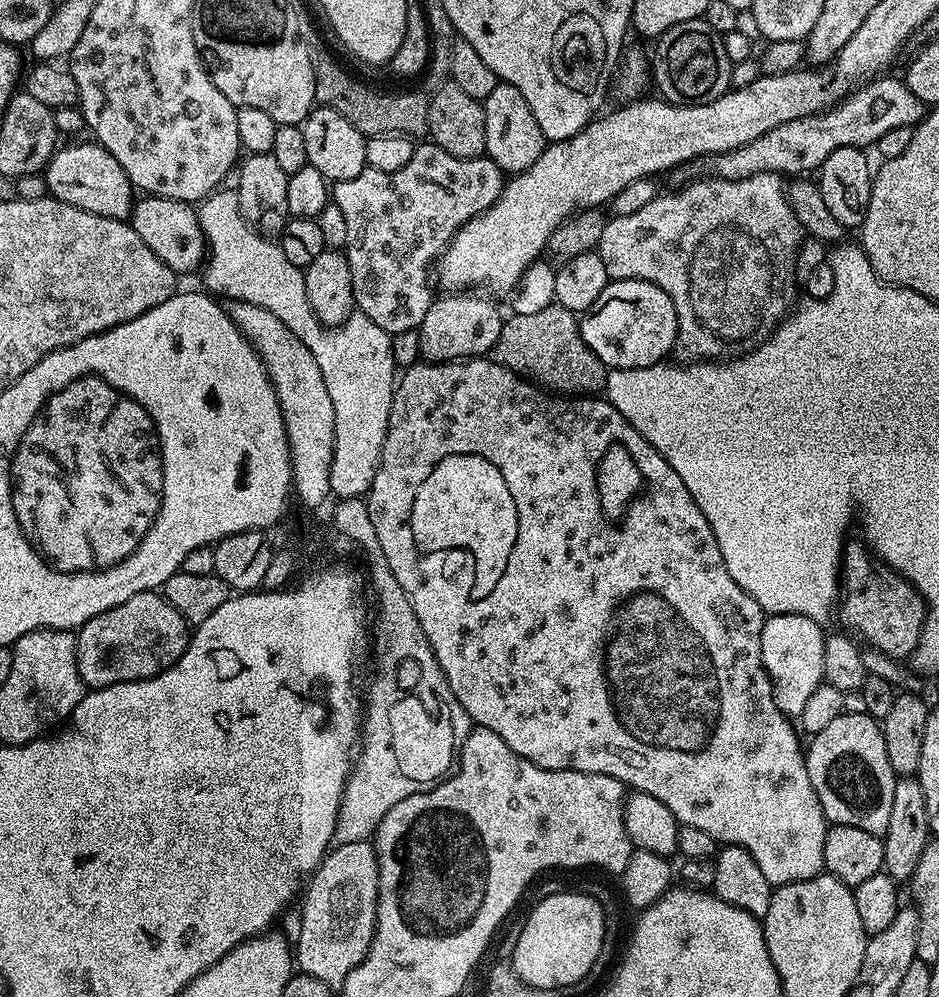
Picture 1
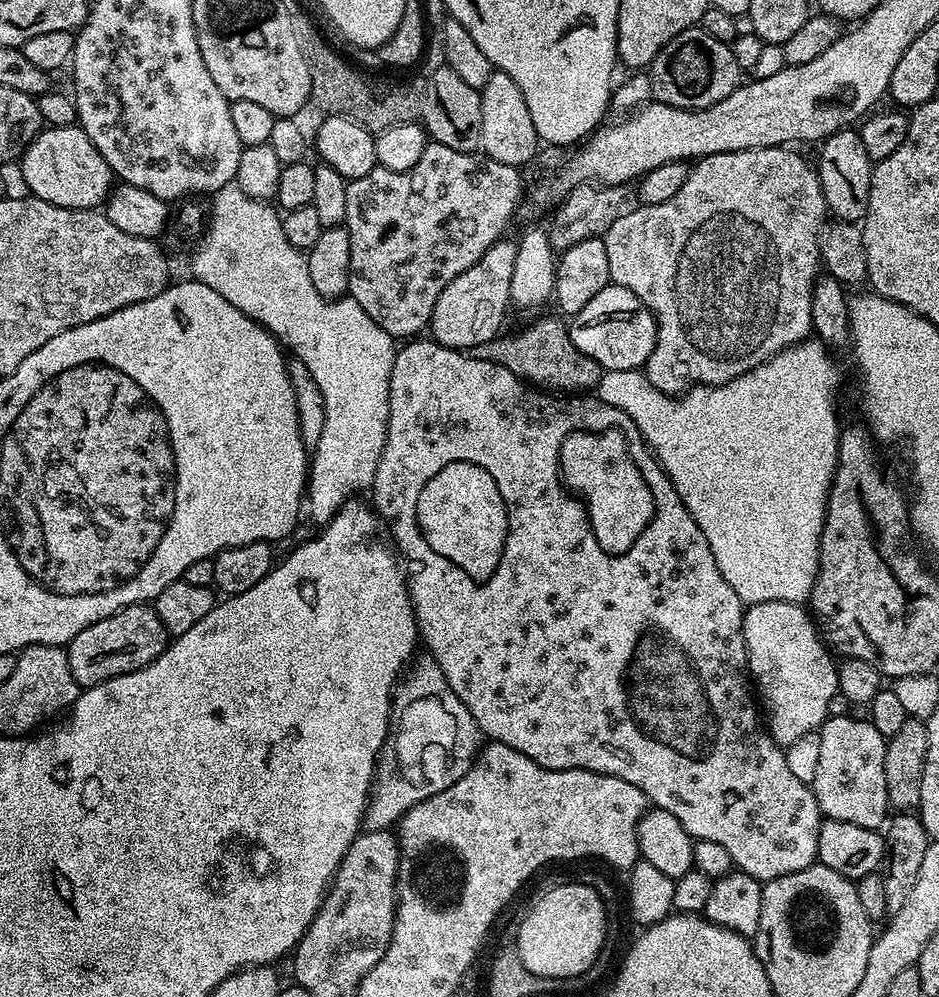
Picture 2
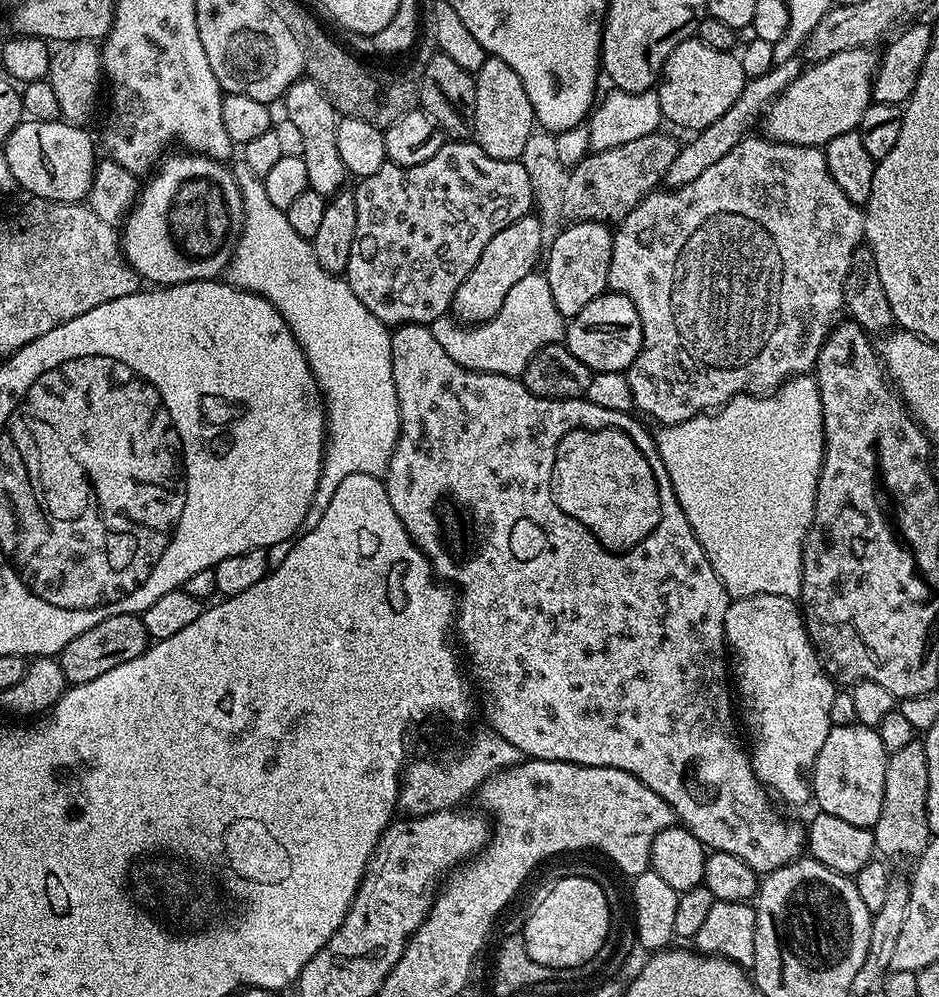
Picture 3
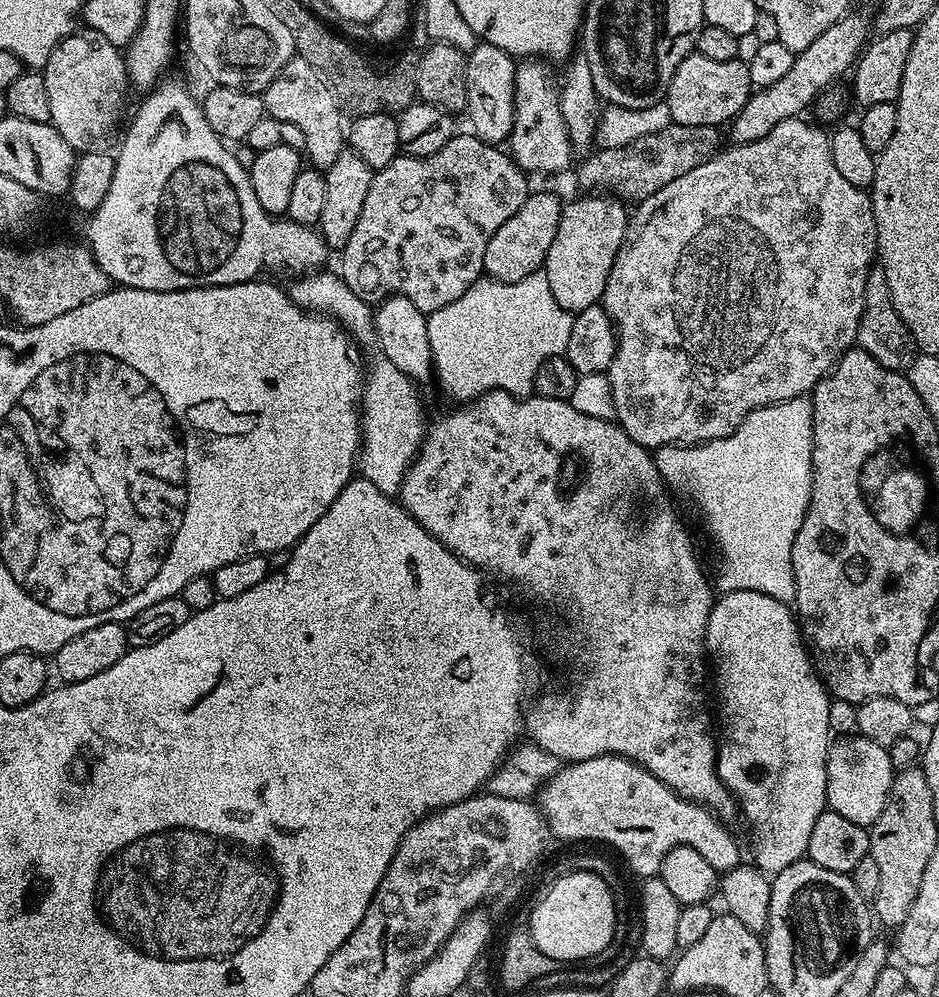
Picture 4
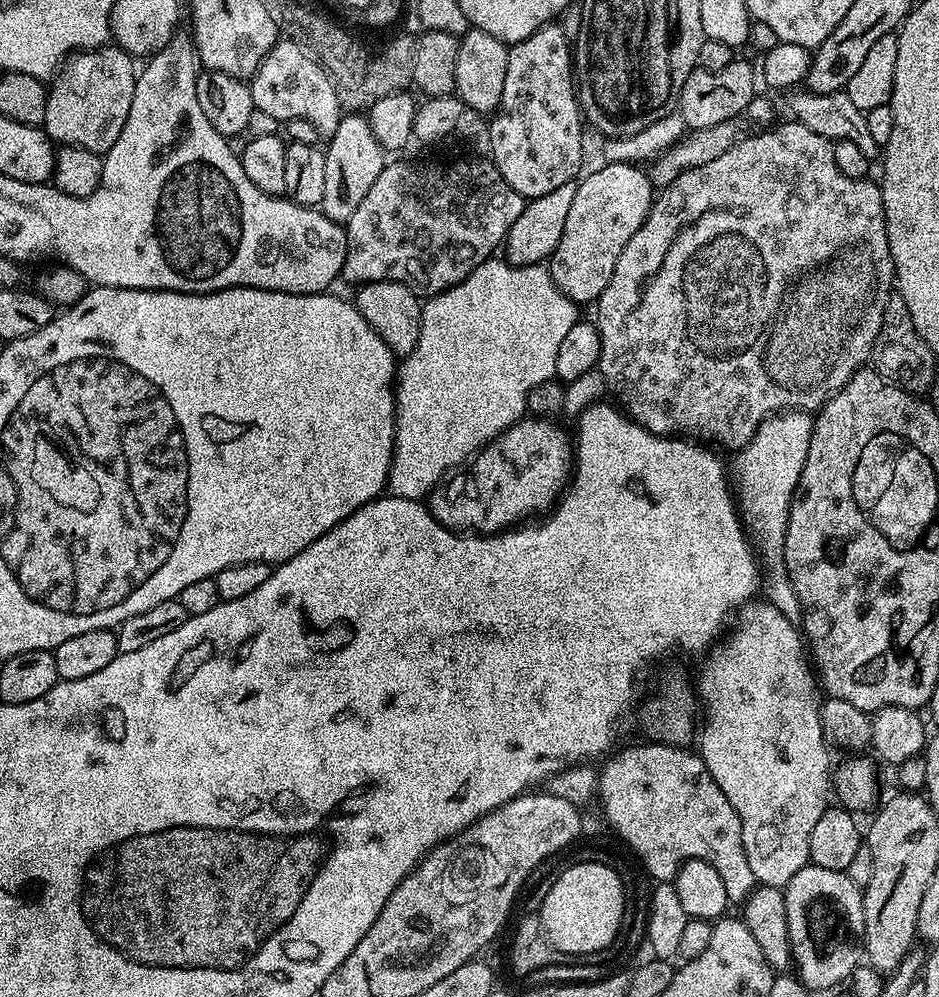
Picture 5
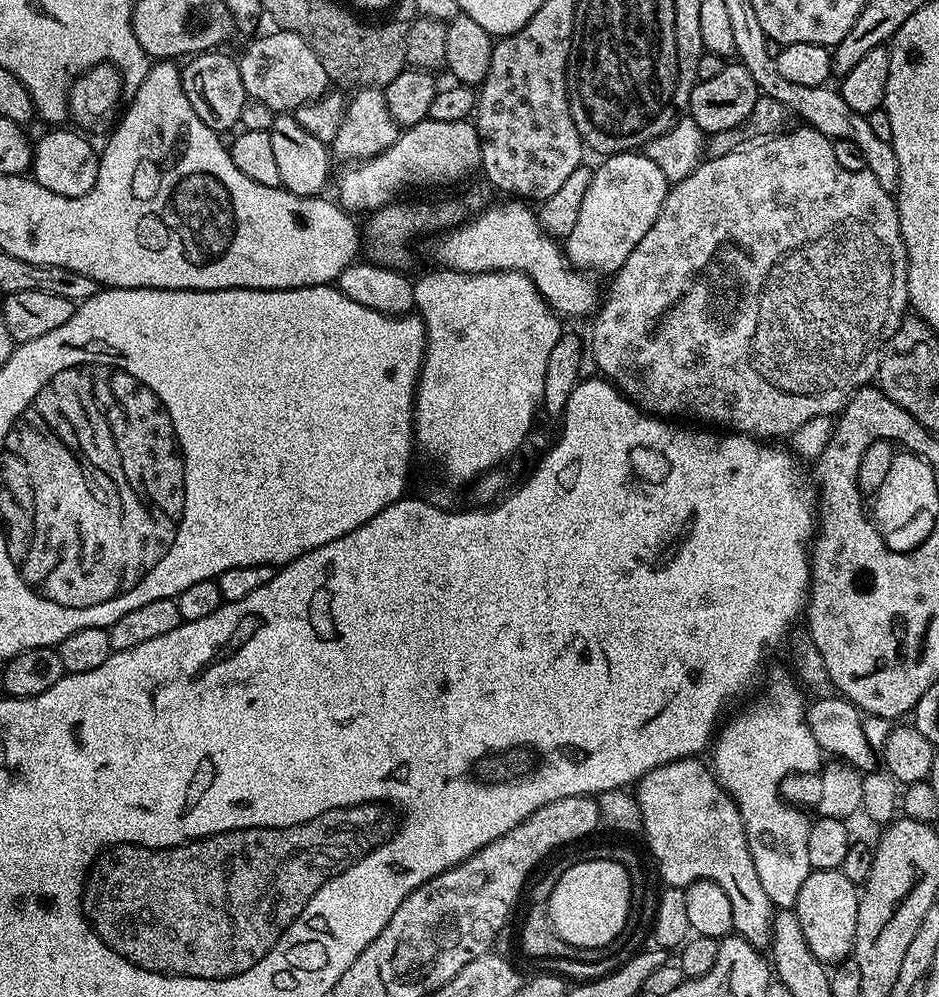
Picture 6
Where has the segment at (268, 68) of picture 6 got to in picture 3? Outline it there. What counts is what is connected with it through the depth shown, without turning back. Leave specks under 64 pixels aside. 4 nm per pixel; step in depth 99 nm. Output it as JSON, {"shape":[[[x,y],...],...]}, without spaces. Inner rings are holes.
{"shape":[[[301,78],[284,91],[282,105],[283,115],[302,133],[302,150],[306,162],[306,178],[308,186],[318,194],[331,198],[345,187],[346,173],[342,166],[342,158],[338,154],[338,122],[341,117],[336,107],[326,98],[326,94],[313,80]]]}

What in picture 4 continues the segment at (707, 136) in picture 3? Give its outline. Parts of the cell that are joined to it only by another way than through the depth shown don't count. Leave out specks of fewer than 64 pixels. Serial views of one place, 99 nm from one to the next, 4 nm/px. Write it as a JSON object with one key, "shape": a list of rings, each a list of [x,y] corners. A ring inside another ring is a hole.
{"shape":[[[855,10],[849,11],[826,34],[818,34],[806,50],[796,53],[794,66],[790,66],[787,74],[774,86],[758,88],[749,96],[746,106],[727,125],[726,136],[732,144],[745,144],[746,142],[758,142],[758,138],[766,138],[778,122],[799,117],[807,108],[811,109],[816,101],[833,87],[832,84],[839,76],[847,77],[853,71],[854,65],[860,58],[869,43],[868,28],[870,32],[870,20]]]}

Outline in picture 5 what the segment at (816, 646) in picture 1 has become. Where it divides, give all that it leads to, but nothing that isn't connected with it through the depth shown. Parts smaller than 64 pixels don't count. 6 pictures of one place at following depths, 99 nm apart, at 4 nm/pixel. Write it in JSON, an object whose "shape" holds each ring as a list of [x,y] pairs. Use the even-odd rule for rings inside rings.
{"shape":[[[760,598],[753,599],[739,609],[735,613],[734,623],[731,625],[732,633],[730,633],[731,628],[727,633],[728,640],[727,636],[721,639],[713,644],[707,653],[708,661],[705,662],[704,669],[700,672],[700,692],[698,688],[698,696],[702,701],[702,727],[698,732],[698,744],[700,740],[698,751],[704,760],[706,770],[710,770],[714,782],[718,782],[718,790],[722,790],[722,794],[726,794],[730,806],[734,806],[734,814],[738,814],[738,822],[742,822],[742,846],[746,846],[746,862],[750,862],[750,870],[754,870],[757,885],[765,884],[771,888],[783,890],[787,888],[790,878],[794,878],[794,874],[798,874],[798,870],[809,867],[810,834],[814,831],[814,825],[818,823],[818,818],[822,818],[824,811],[830,807],[830,768],[828,772],[830,745],[824,739],[822,718],[820,717],[822,696],[818,691],[818,680],[814,675],[813,665],[806,655],[806,644],[802,639],[801,629],[790,618],[786,618],[786,614],[782,614],[782,610],[778,610],[770,602],[761,600]]]}

